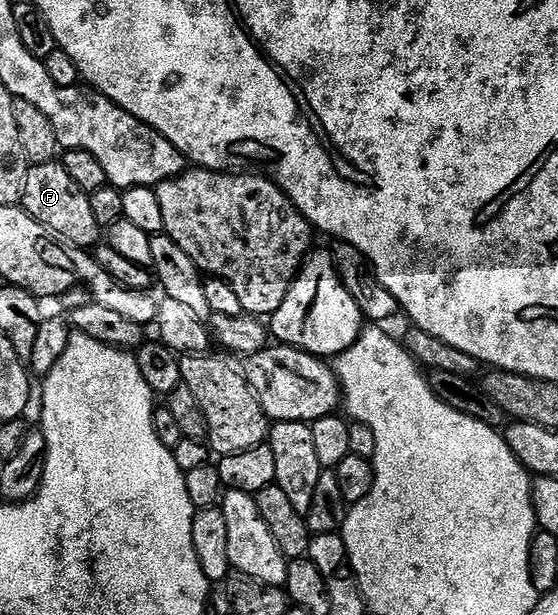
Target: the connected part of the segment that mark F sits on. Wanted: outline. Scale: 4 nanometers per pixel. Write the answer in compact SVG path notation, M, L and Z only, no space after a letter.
M60 161L35 163L30 166L25 178L25 191L21 195L20 206L58 239L76 247L93 249L102 242L103 228L99 221L95 221L95 213L91 213L89 196L90 192L75 185L75 181L67 174L67 169L63 169Z

